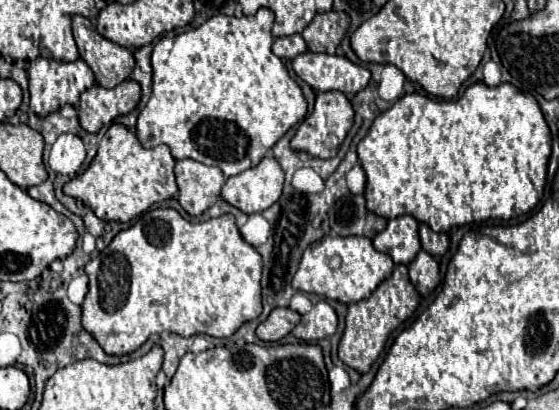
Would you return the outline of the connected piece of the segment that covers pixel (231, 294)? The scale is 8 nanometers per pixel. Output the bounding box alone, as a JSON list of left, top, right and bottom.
[82,209,262,355]

